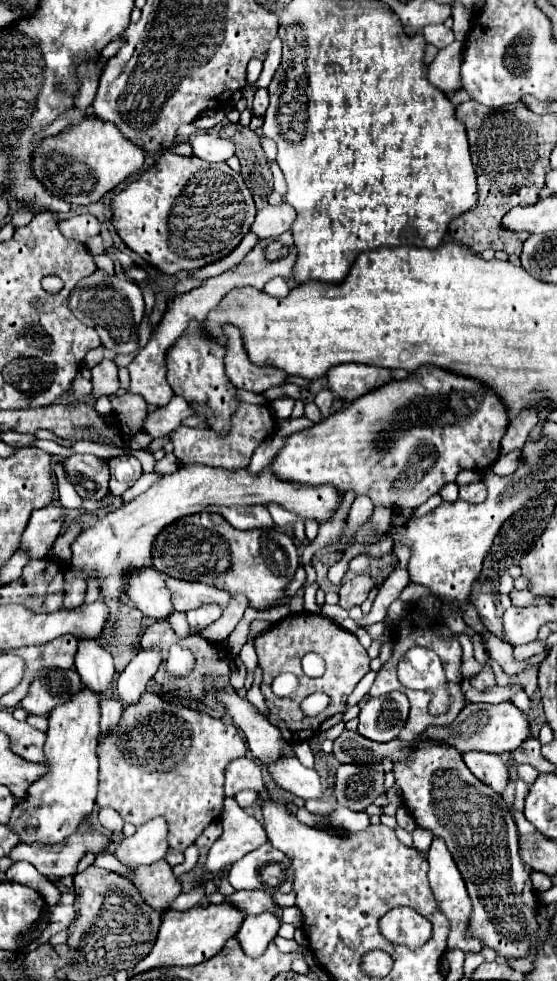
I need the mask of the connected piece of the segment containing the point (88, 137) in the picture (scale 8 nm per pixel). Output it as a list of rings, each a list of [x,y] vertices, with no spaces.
[[[86,115],[80,123],[68,125],[62,133],[42,139],[32,153],[32,173],[56,197],[72,205],[100,201],[118,183],[138,173],[144,165],[144,151],[126,139],[114,123]]]

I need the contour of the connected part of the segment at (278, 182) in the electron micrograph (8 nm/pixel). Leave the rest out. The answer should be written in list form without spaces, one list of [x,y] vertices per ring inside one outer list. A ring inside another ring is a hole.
[[[270,163],[270,169],[272,169],[272,173],[274,173],[274,191],[278,191],[280,195],[286,195],[286,181],[284,181],[282,171],[278,169],[276,163]]]

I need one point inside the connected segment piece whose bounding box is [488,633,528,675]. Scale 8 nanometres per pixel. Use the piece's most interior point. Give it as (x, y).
(501, 652)

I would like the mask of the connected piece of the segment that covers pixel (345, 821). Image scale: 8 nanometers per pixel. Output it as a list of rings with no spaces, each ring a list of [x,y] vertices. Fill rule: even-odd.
[[[340,805],[334,811],[334,815],[330,815],[328,819],[334,827],[348,829],[348,831],[364,831],[370,825],[366,813],[354,813],[354,811],[348,811],[346,807],[340,807]]]

